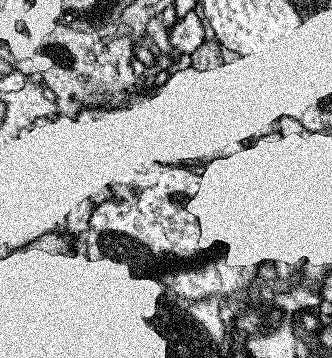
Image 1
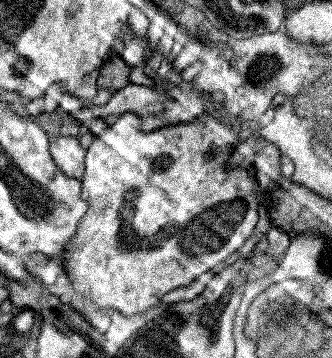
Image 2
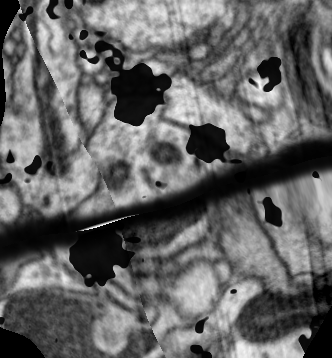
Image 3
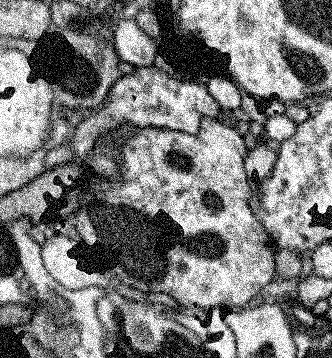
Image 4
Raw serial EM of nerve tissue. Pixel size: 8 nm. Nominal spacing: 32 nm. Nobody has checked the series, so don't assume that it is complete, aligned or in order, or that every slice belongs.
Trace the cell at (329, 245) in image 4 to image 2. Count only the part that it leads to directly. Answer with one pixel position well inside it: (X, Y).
(13, 268)

